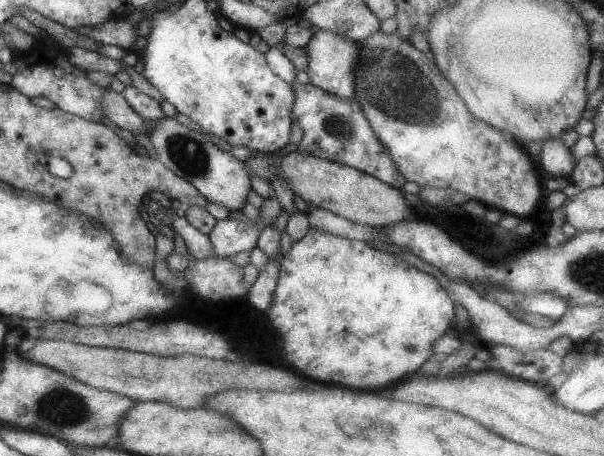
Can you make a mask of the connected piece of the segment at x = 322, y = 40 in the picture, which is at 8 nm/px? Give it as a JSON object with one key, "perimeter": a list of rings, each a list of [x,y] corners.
{"perimeter":[[[314,29],[308,44],[305,46],[309,82],[324,92],[334,96],[355,100],[355,67],[361,50],[359,44],[351,38],[336,34],[326,29]]]}

